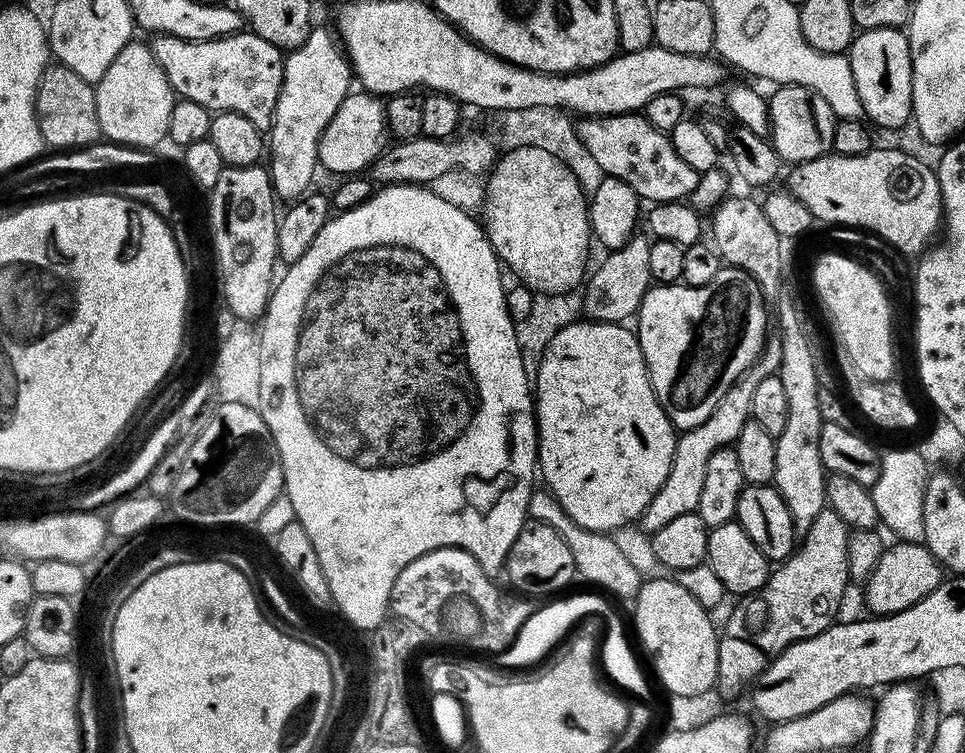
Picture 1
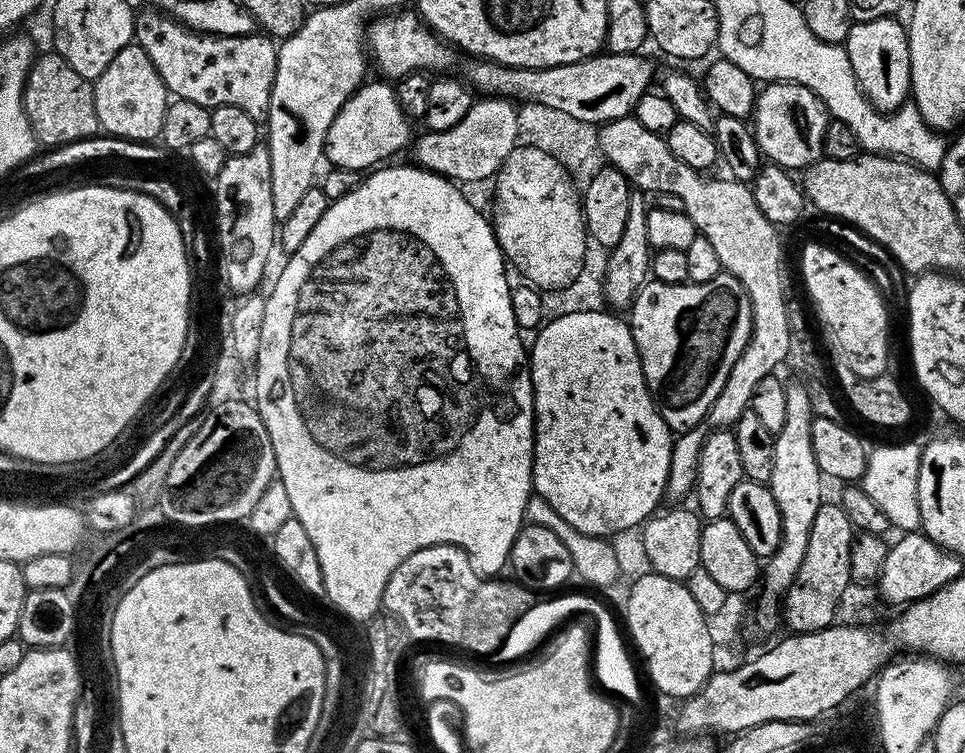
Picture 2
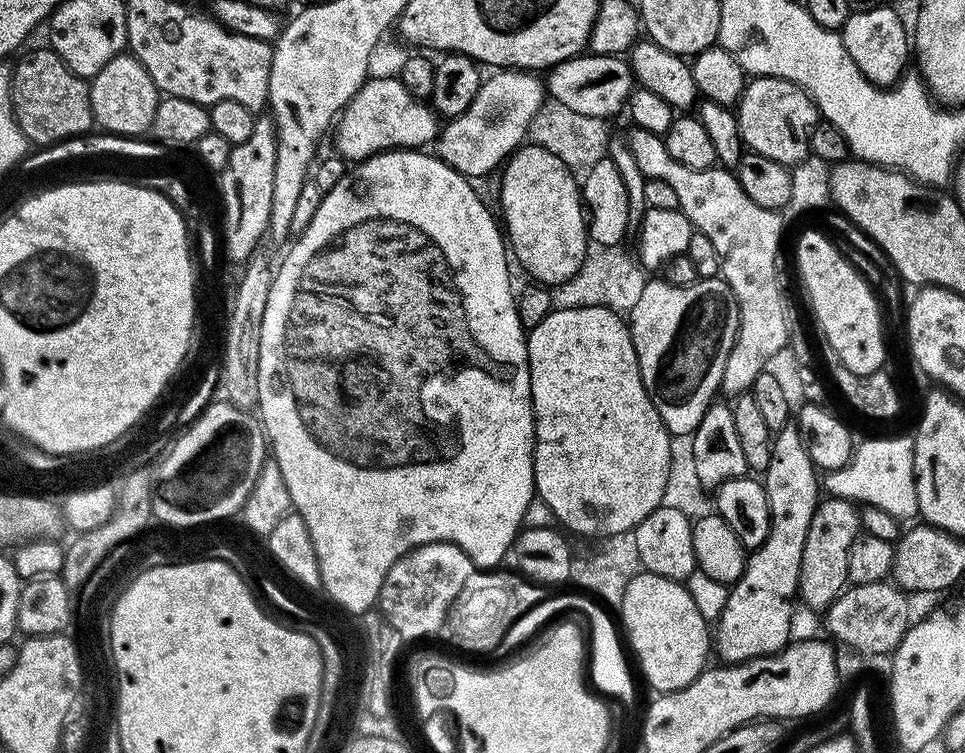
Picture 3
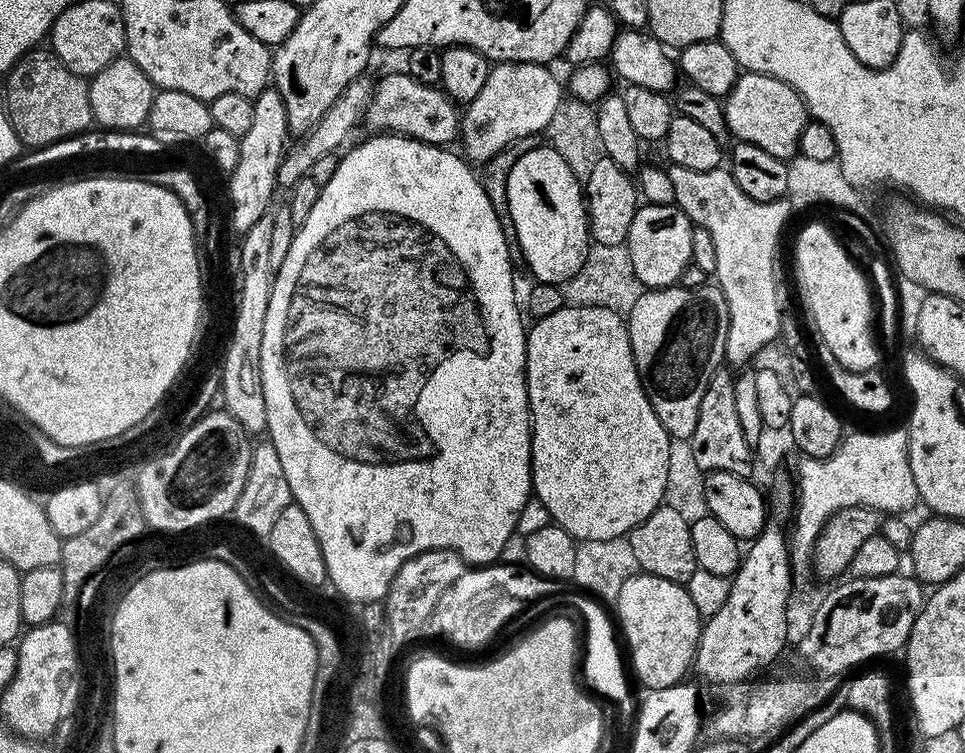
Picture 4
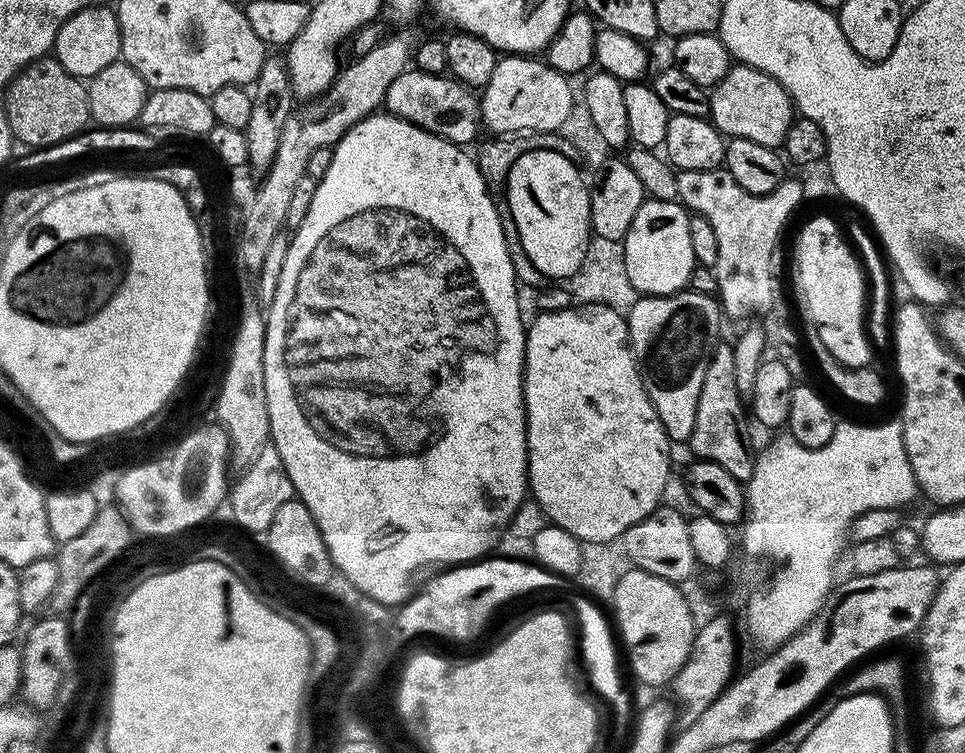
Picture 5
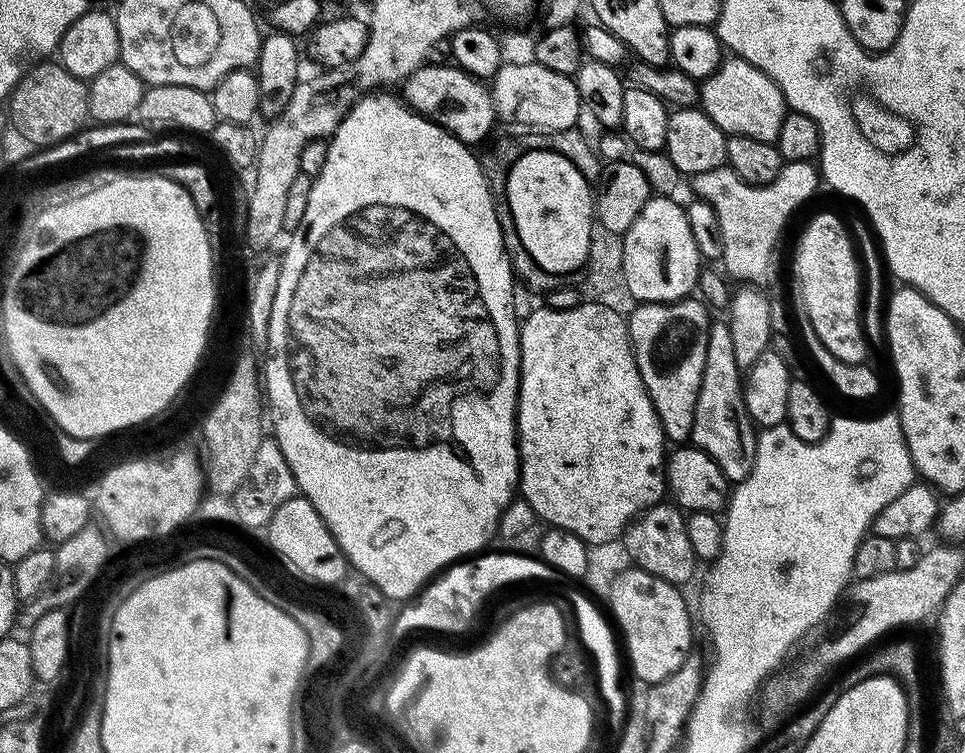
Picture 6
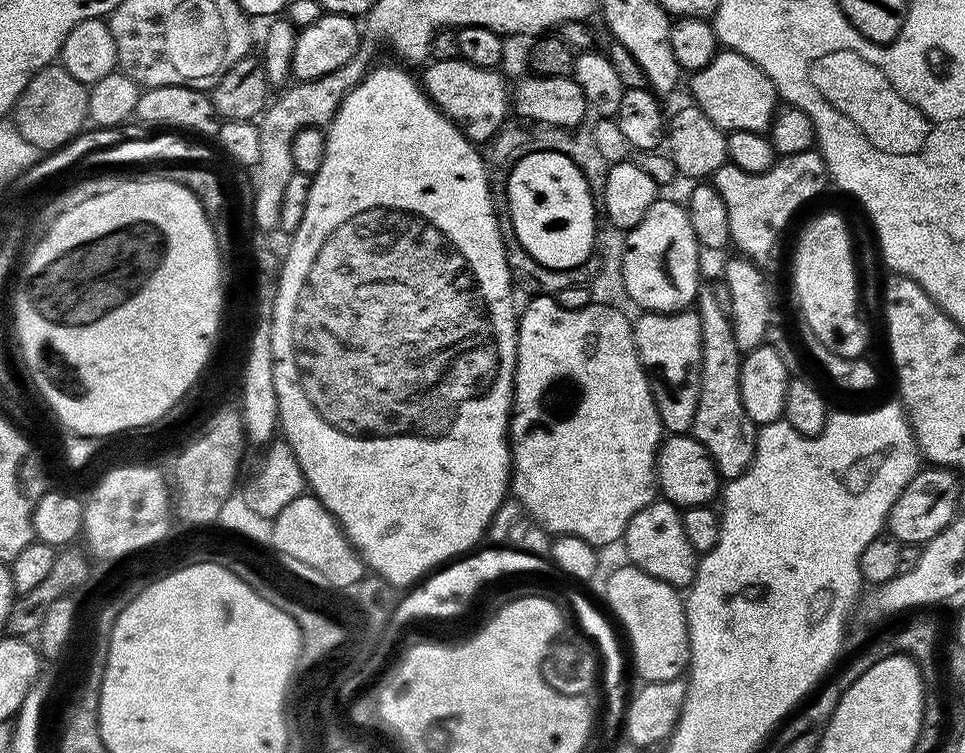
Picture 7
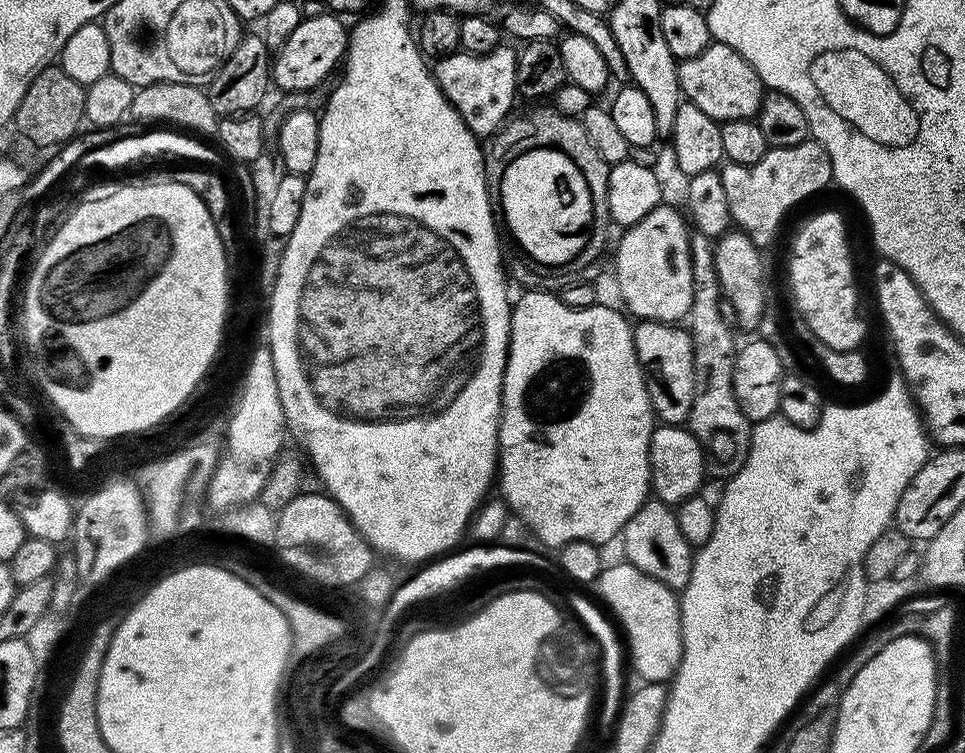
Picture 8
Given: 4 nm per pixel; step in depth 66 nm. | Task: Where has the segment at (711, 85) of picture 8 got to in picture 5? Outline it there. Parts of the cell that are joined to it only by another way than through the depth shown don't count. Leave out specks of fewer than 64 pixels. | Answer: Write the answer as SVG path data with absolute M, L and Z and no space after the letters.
M737 63L729 68L726 78L718 82L710 92L710 119L725 137L750 138L750 142L762 142L762 146L779 149L794 119L794 105L783 88L770 74L749 64Z

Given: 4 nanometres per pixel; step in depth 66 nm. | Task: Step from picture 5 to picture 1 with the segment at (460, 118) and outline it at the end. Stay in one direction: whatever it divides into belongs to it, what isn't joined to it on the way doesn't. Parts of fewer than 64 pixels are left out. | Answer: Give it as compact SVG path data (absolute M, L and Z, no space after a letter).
M363 90L353 91L347 95L338 106L337 112L330 118L317 147L319 156L319 167L328 174L360 174L375 162L377 156L386 148L386 125L384 122L384 100L379 96L373 96L370 92Z

